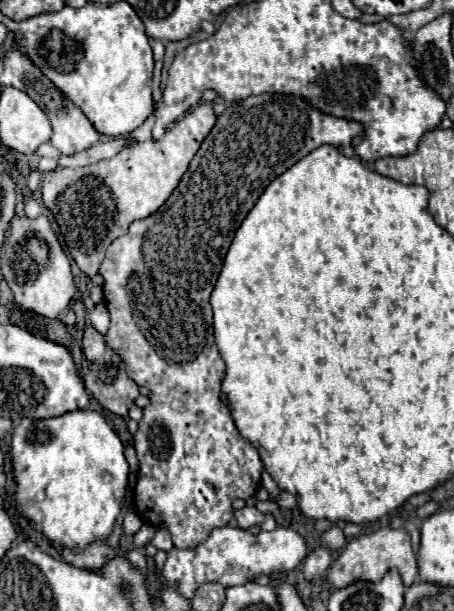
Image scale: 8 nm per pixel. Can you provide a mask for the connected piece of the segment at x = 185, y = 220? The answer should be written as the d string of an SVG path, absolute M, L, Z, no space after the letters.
M262 94L234 102L218 116L216 126L202 142L188 172L164 206L152 216L132 222L130 230L106 250L100 274L104 276L102 288L110 312L110 330L104 338L126 362L128 376L134 382L144 382L150 390L150 406L144 408L144 418L138 422L138 432L134 434L134 448L140 460L134 510L146 522L150 522L148 514L154 512L154 526L168 530L176 548L196 548L214 528L228 526L234 514L232 500L250 498L260 488L262 460L258 450L240 436L228 406L220 400L226 364L214 342L210 294L230 242L260 194L278 174L284 174L322 144L348 146L360 132L362 126L358 122L320 114L294 96Z

